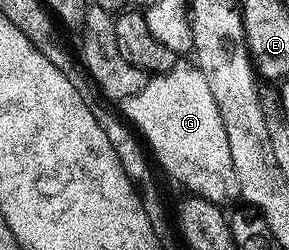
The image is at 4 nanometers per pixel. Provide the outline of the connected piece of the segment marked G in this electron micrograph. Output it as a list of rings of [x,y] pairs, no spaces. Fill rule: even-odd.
[[[177,61],[173,69],[152,74],[145,89],[122,100],[121,107],[126,122],[134,125],[145,140],[154,162],[159,162],[177,182],[184,183],[192,196],[223,205],[226,199],[239,195],[233,153],[229,153],[229,137],[217,101],[213,101],[205,73],[194,62]]]

